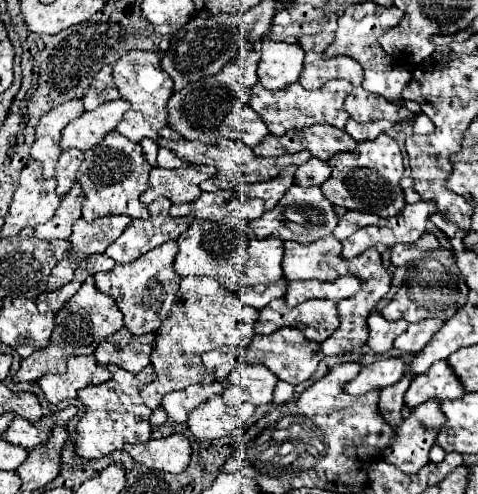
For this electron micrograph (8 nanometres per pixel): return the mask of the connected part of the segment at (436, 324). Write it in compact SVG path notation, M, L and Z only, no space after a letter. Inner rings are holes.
M423 319L419 323L411 323L409 329L395 339L395 347L403 351L421 351L441 327L439 319Z

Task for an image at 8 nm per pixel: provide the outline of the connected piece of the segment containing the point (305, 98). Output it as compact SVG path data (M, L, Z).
M333 79L327 81L321 89L307 91L301 87L301 83L287 85L281 91L267 91L261 83L255 83L251 87L251 107L253 111L265 121L267 129L273 135L287 133L289 129L307 129L315 123L329 123L339 129L345 127L345 121L349 121L349 113L345 111L345 97L351 93L351 83L347 79Z

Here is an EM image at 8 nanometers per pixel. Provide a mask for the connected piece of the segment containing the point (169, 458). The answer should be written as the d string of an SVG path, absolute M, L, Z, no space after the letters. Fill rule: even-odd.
M173 433L161 439L149 439L141 445L125 445L125 451L149 469L181 473L189 465L191 445L183 433Z

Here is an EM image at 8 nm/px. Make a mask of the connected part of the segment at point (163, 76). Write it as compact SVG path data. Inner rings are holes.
M129 51L113 65L113 79L121 97L131 103L131 107L119 121L117 131L135 143L147 137L159 141L159 131L167 125L169 117L167 101L173 95L173 79L161 69L159 55L155 51Z

